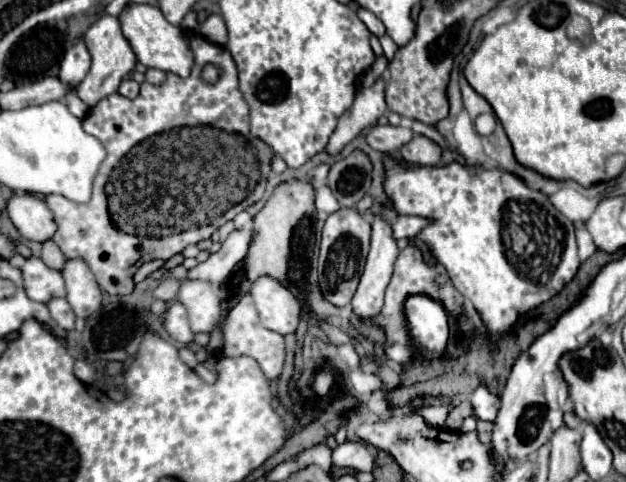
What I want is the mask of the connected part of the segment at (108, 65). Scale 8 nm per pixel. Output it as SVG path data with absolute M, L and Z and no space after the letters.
M106 17L106 19L98 19L84 35L86 43L88 43L88 51L92 55L92 67L88 71L88 75L84 77L84 81L76 87L78 97L88 105L94 107L98 101L102 101L104 97L112 95L118 91L120 81L134 71L134 65L138 63L128 39L122 33L120 27L120 19L118 17Z

